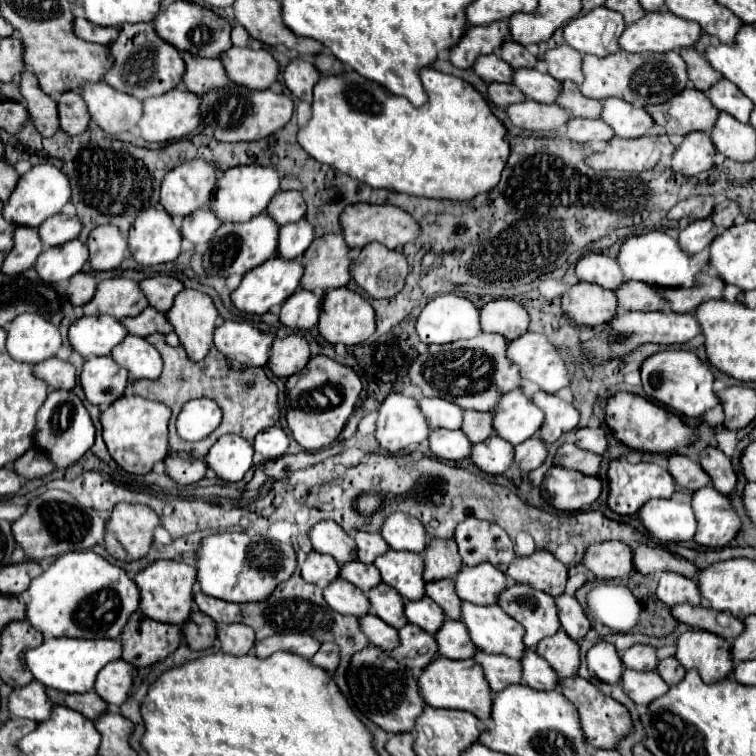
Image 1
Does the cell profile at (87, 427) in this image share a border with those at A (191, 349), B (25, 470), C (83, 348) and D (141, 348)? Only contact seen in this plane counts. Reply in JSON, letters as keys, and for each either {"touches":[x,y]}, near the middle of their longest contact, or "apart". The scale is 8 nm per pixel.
{"A":"apart","B":{"touches":[46,454]},"C":"apart","D":"apart"}

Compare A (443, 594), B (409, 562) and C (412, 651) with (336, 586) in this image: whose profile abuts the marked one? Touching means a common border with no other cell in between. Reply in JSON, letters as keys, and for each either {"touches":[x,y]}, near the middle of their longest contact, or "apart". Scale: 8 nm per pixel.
{"A":"apart","B":"apart","C":"apart"}

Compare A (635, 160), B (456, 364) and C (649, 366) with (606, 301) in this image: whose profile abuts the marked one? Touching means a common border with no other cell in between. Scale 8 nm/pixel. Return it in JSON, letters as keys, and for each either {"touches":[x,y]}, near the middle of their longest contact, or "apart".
{"A":"apart","B":"apart","C":"apart"}

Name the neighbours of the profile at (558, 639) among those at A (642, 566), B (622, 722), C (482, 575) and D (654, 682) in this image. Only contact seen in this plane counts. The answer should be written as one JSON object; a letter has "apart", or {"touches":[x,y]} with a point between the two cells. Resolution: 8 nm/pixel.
{"A":"apart","B":{"touches":[567,676]},"C":"apart","D":"apart"}

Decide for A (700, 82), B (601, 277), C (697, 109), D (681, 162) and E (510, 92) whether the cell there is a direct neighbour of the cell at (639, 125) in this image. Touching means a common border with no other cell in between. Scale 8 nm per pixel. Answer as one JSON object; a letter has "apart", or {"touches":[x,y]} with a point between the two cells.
{"A":"apart","B":"apart","C":{"touches":[650,116]},"D":"apart","E":"apart"}

